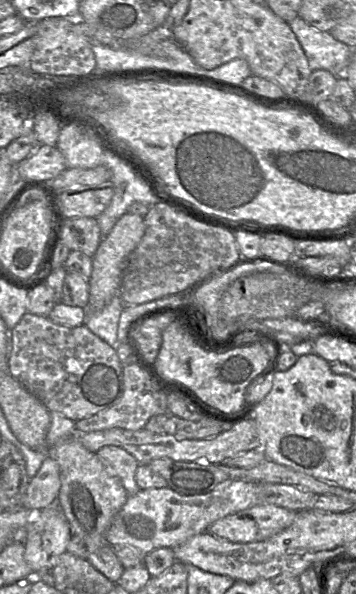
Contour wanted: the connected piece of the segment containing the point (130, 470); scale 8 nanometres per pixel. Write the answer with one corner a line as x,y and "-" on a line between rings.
105,446
96,454
105,467
121,480
128,496
139,492
140,488
135,481
139,464
131,454
117,446

